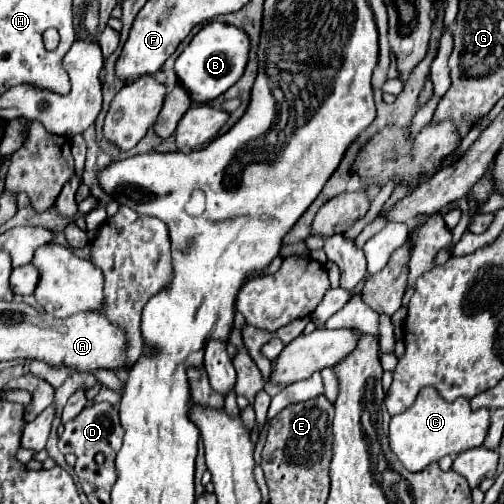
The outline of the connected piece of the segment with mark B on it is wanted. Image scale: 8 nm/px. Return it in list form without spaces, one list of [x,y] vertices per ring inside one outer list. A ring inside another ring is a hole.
[[[210,22],[192,38],[192,42],[176,58],[176,64],[174,64],[176,76],[180,84],[188,90],[194,102],[200,102],[200,104],[210,102],[220,94],[224,94],[242,76],[248,62],[248,48],[250,44],[248,44],[246,32],[230,24]]]

